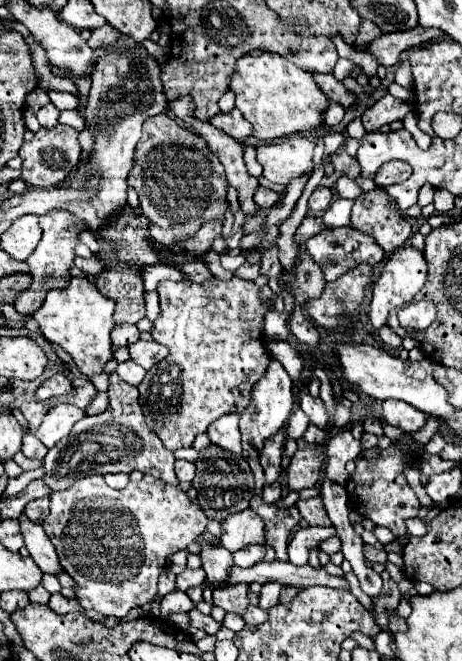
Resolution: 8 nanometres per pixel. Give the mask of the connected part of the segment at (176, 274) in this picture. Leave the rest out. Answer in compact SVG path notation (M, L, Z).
M145 265L139 269L139 275L143 279L143 285L147 291L155 291L157 283L163 279L173 279L173 281L183 281L185 275L183 271L167 265Z

